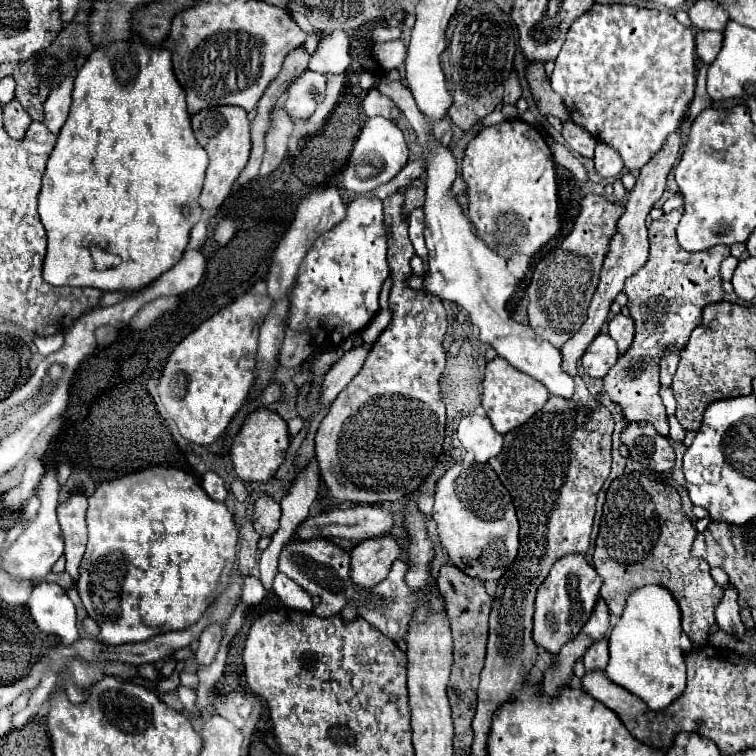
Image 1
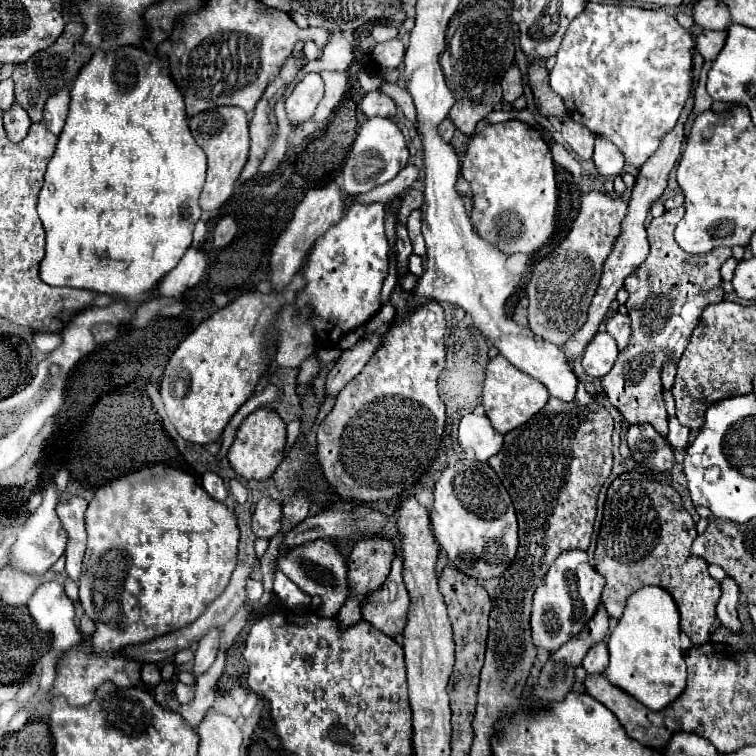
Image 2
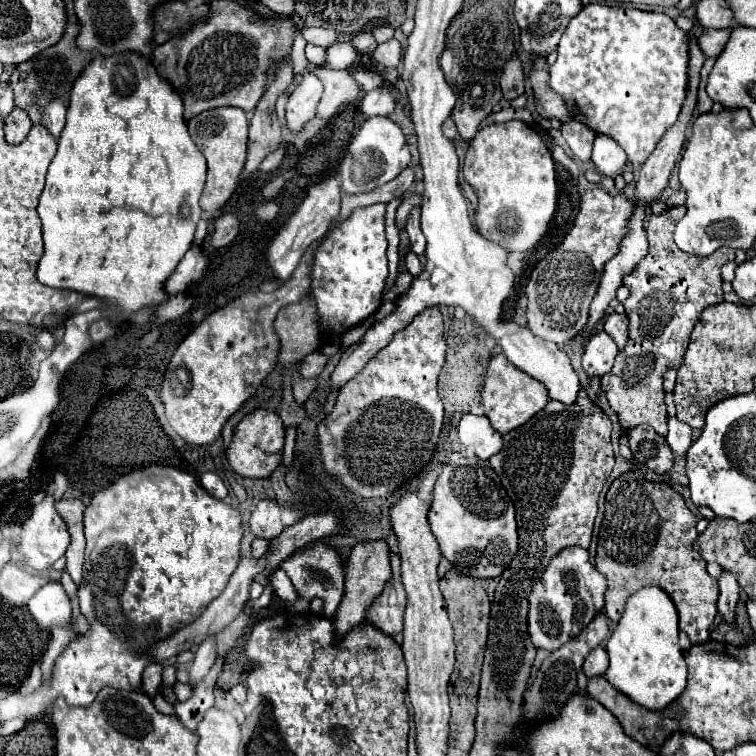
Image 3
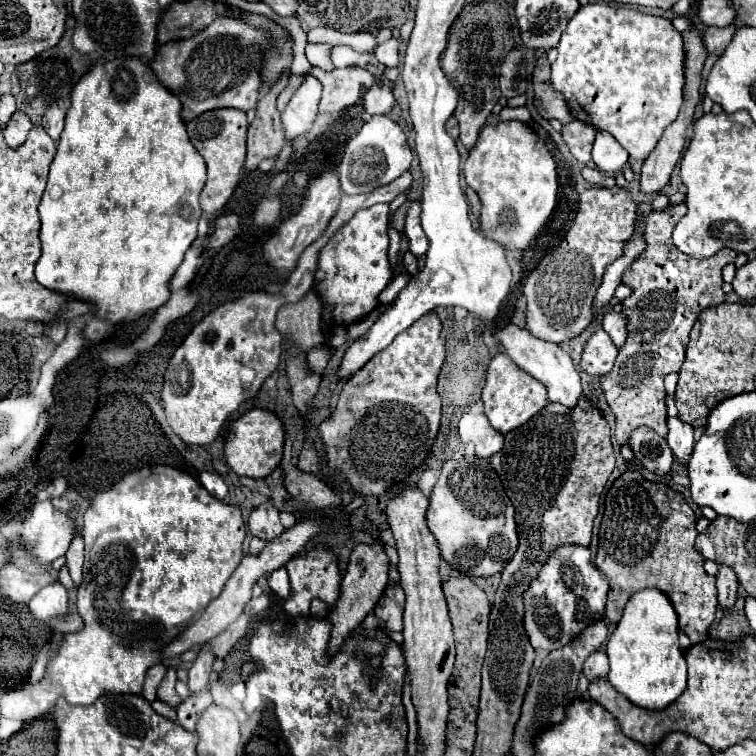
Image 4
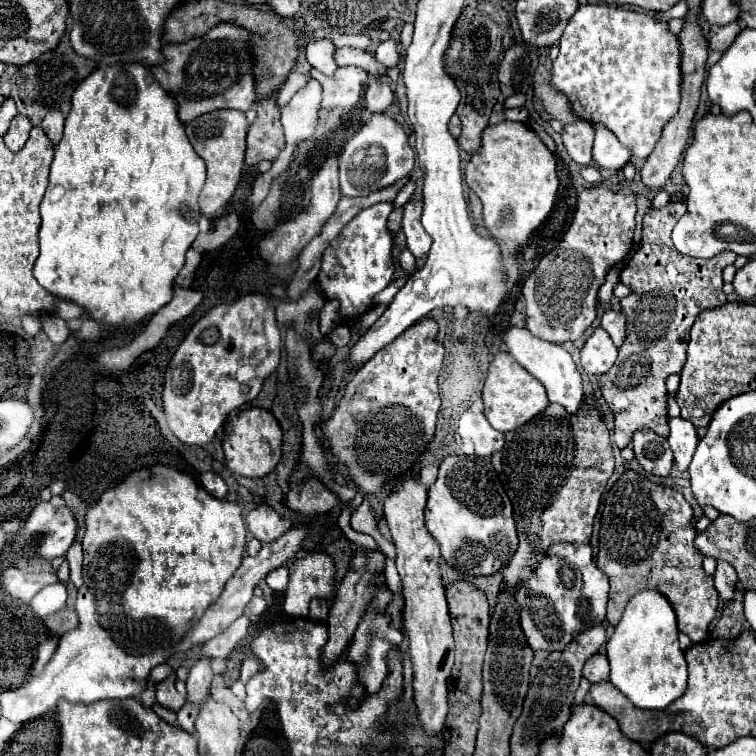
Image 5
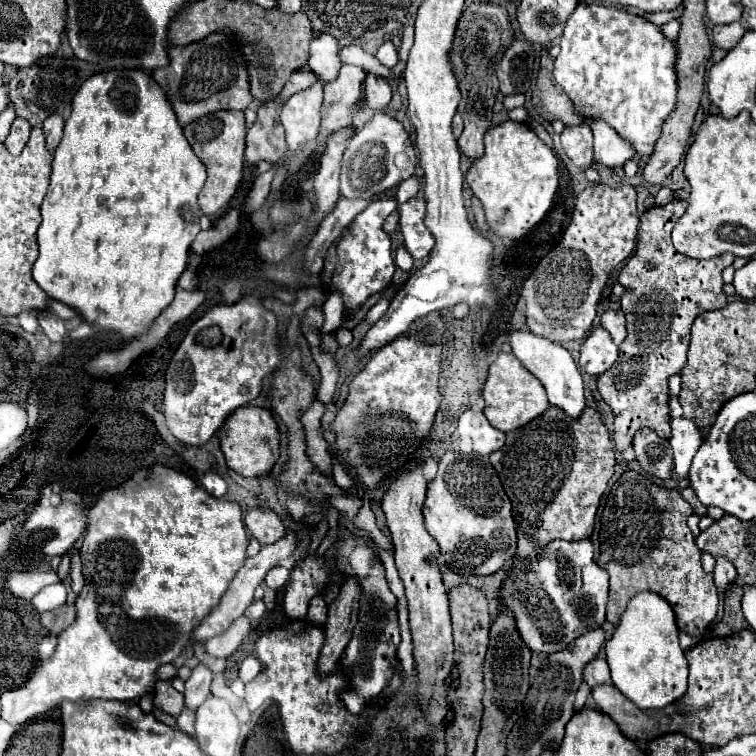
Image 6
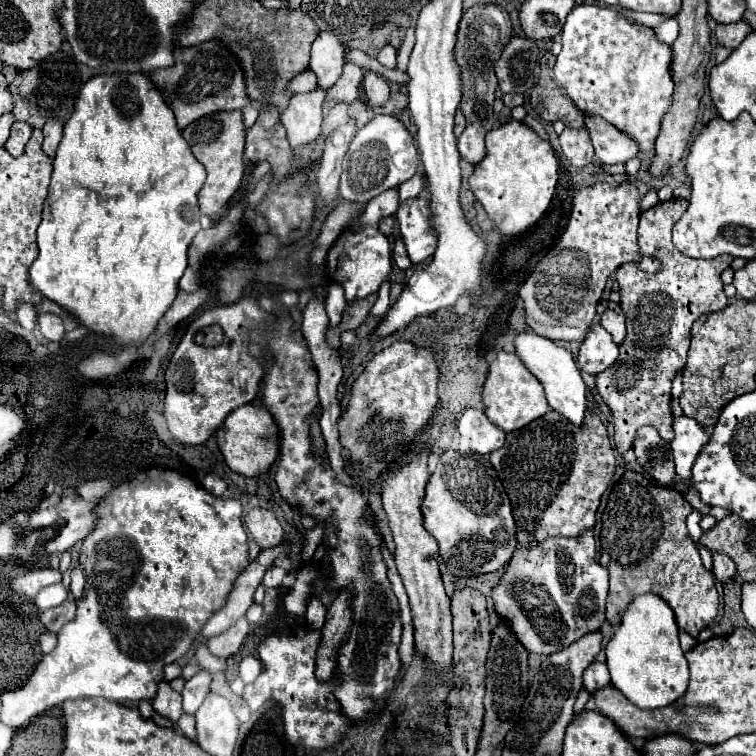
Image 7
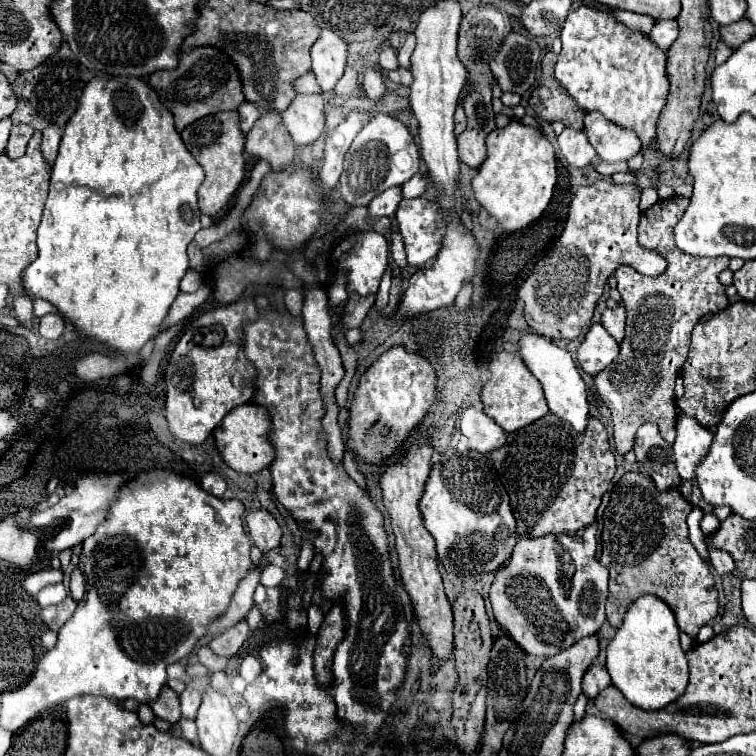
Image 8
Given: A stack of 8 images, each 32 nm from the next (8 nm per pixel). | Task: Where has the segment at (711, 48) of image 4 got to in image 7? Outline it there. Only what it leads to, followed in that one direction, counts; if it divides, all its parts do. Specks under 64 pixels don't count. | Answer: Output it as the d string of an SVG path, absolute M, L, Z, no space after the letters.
M740 20L740 22L726 24L726 26L716 26L714 36L716 36L716 42L718 42L720 46L734 50L734 48L744 40L744 36L746 36L748 32L752 32L752 28L748 28L748 24Z

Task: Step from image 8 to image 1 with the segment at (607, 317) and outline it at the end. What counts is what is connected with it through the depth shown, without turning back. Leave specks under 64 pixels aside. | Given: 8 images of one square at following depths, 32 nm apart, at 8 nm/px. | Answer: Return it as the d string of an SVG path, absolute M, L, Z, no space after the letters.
M624 314L612 316L610 322L608 322L608 334L618 342L618 352L624 354L632 346L632 340L634 340L634 322L632 322L632 318L628 318Z

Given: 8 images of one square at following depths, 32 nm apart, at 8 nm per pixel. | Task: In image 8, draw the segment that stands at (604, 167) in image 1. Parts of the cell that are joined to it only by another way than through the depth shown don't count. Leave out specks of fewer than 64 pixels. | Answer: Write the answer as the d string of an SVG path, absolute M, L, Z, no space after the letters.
M598 112L586 114L584 130L588 134L590 144L594 144L598 158L604 162L630 160L640 152L640 140L634 132L612 124Z

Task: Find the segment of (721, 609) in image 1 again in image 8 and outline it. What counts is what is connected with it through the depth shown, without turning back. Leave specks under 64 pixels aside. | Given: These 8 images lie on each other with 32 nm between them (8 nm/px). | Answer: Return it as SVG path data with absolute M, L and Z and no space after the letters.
M708 547L710 563L714 566L718 576L724 574L734 574L734 560L726 551Z

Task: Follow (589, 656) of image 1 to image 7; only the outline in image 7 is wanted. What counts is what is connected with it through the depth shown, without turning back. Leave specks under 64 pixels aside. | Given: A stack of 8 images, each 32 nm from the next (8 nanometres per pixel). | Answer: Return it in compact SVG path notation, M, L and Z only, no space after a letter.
M592 662L586 670L584 670L584 686L588 688L588 692L592 694L594 690L602 688L610 684L610 672L608 672L608 666L606 662Z

